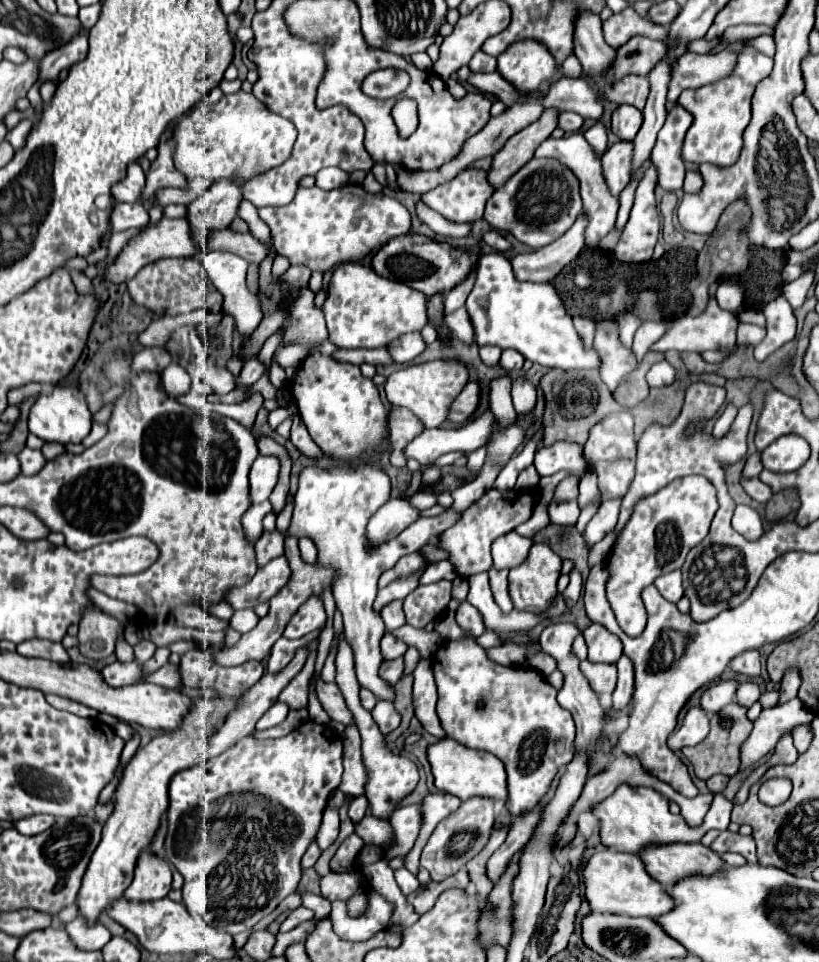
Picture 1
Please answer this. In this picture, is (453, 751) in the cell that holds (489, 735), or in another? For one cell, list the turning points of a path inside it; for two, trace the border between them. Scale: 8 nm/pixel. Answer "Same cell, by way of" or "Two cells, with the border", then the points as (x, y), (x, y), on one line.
Two cells, with the border (446, 737), (457, 740), (457, 742), (469, 748), (486, 750), (493, 754), (493, 756), (500, 758), (501, 762), (504, 762), (508, 778), (508, 803)

